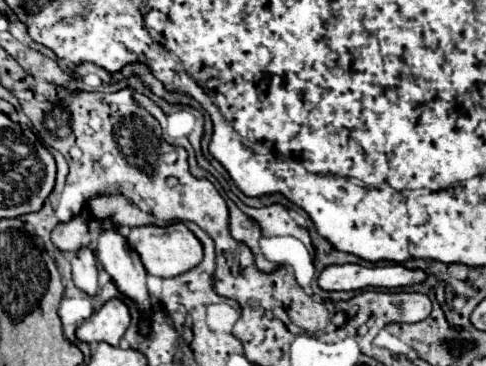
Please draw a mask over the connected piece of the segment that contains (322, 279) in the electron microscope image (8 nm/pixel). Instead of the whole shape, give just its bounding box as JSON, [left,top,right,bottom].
[319,263,425,291]

